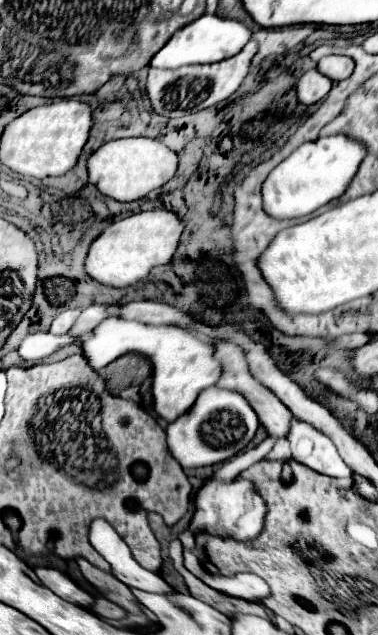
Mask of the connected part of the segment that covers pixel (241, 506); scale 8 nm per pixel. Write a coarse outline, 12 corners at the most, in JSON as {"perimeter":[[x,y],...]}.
{"perimeter":[[208,481],[194,531],[252,539],[266,505],[248,481]]}

